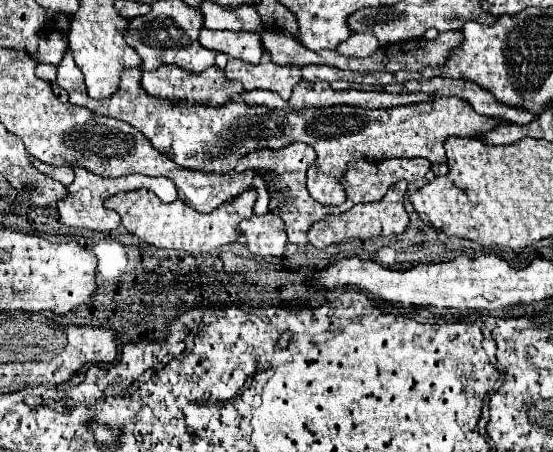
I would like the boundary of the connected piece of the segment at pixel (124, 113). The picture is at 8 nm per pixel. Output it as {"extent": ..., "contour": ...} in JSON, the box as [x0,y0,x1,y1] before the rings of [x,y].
{"extent":[57,50,503,206],"contour":[[[69,50],[57,66],[57,84],[69,92],[69,102],[89,108],[101,116],[113,116],[131,124],[135,130],[145,134],[149,142],[161,154],[169,156],[179,168],[227,174],[237,162],[259,148],[281,150],[293,142],[305,142],[317,152],[317,166],[307,174],[309,194],[329,206],[339,206],[345,202],[345,192],[341,188],[341,178],[347,170],[347,162],[363,158],[427,158],[431,163],[446,163],[443,144],[449,136],[475,136],[493,130],[503,120],[485,118],[467,102],[459,98],[433,98],[431,102],[419,102],[411,106],[391,108],[391,110],[365,110],[353,106],[329,106],[329,108],[309,108],[309,110],[269,110],[267,106],[247,104],[243,100],[231,100],[225,106],[197,106],[197,104],[173,104],[159,98],[149,98],[137,82],[141,80],[141,70],[123,70],[121,86],[117,90],[117,100],[93,100],[87,96],[81,70],[73,62]]]}

